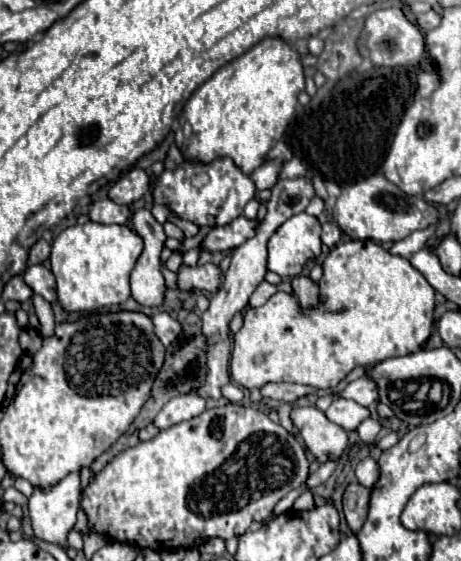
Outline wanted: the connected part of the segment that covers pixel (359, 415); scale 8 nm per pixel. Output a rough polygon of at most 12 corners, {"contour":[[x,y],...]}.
{"contour":[[336,398],[326,416],[356,430],[370,410],[348,398]]}

